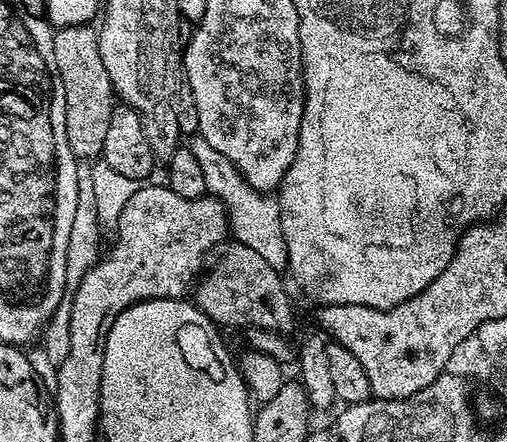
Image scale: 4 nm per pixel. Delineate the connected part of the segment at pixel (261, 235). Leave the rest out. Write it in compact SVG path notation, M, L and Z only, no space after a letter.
M211 145L201 146L201 150L193 150L193 153L199 166L203 166L203 178L207 178L206 193L218 197L229 216L232 239L243 246L251 246L251 250L255 250L255 254L262 256L272 268L284 269L289 255L287 242L283 238L280 203L272 195L258 192L249 185L242 178L241 171Z

